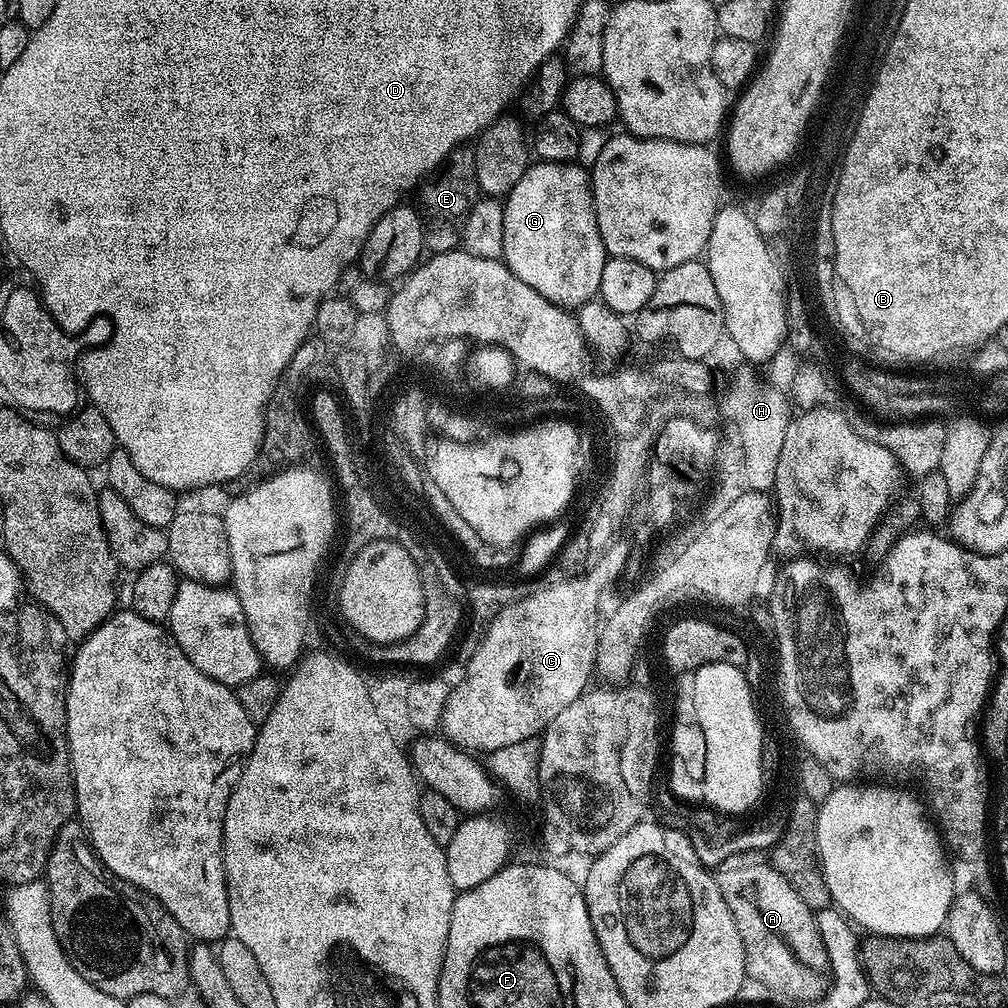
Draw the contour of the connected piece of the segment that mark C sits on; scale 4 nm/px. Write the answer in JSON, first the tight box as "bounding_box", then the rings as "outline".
{"bounding_box":[438,584,598,754],"outline":[[[584,584],[565,585],[565,589],[533,597],[525,606],[509,608],[508,612],[504,612],[504,616],[500,616],[500,620],[496,620],[496,628],[487,628],[480,636],[484,645],[477,653],[476,660],[472,660],[472,667],[462,672],[464,681],[451,689],[445,708],[438,719],[438,724],[444,727],[442,729],[444,739],[455,744],[458,748],[463,748],[465,752],[487,754],[498,750],[501,746],[511,746],[514,742],[522,742],[522,738],[534,736],[534,722],[546,722],[546,718],[551,718],[551,720],[558,718],[558,714],[562,714],[562,710],[566,710],[566,706],[570,702],[574,702],[574,698],[578,698],[586,691],[593,679],[594,669],[598,664],[598,659],[596,659],[598,649],[596,646],[596,630],[592,626],[592,616],[592,596],[588,596],[588,588],[584,588]]]}

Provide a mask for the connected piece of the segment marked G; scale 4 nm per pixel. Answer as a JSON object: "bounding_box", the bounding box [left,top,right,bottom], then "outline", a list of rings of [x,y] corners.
{"bounding_box":[504,163,606,310],"outline":[[[533,163],[518,178],[518,186],[509,190],[504,205],[504,255],[508,269],[526,286],[538,290],[542,298],[559,308],[578,310],[587,300],[599,293],[602,282],[602,266],[606,259],[604,243],[598,234],[596,211],[592,201],[592,177],[587,167],[579,163]]]}

